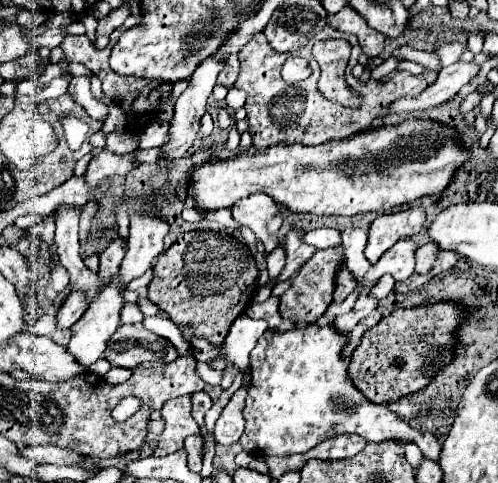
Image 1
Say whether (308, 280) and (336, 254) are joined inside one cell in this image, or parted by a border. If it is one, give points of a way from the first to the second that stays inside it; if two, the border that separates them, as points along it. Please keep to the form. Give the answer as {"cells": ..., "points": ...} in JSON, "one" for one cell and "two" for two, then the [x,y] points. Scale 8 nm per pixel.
{"cells":"one","points":[[312,278],[329,268]]}

